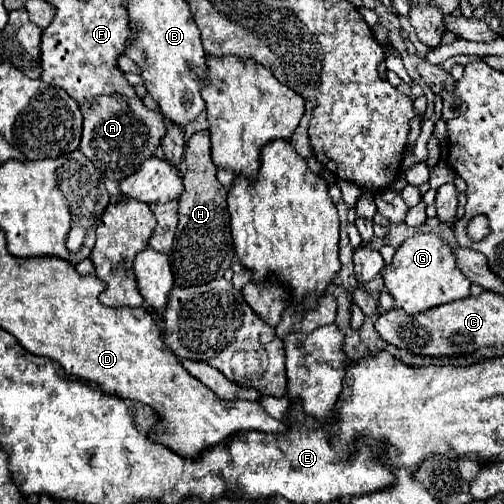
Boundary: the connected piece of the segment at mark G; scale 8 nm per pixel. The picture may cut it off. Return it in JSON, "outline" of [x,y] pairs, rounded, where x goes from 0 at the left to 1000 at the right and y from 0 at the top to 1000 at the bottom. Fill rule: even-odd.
{"outline":[[[857,462],[810,470],[782,502],[778,522],[758,542],[766,577],[782,589],[786,605],[810,625],[841,621],[873,601],[925,593],[933,585],[933,558],[905,526],[897,494]]]}

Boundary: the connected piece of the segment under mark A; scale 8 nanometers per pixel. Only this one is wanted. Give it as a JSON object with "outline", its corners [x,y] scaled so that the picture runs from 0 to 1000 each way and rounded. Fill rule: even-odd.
{"outline":[[[194,192],[190,200],[163,208],[163,228],[167,260],[159,300],[190,327],[190,335],[198,335],[210,355],[226,359],[242,359],[246,351],[270,343],[270,335],[278,335],[278,327],[306,308],[329,264],[325,232],[313,220],[290,216],[278,192]]]}

